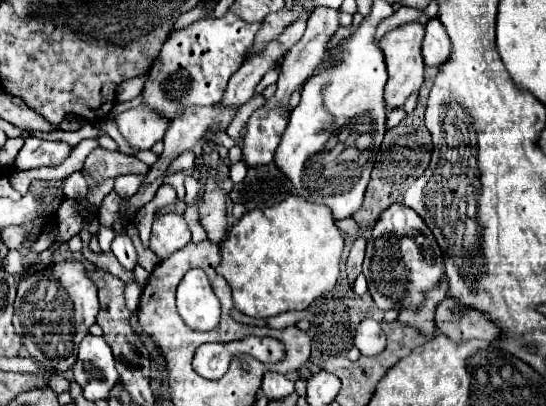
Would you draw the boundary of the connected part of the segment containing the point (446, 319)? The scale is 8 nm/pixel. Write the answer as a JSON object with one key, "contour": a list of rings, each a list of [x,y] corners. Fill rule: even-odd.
{"contour":[[[443,299],[435,309],[435,325],[437,329],[453,341],[467,341],[467,339],[483,339],[483,341],[497,341],[501,339],[501,329],[483,315],[483,311],[469,309],[457,299]]]}

